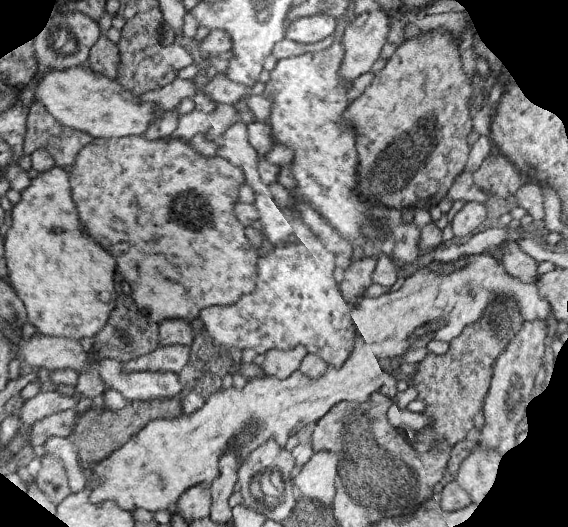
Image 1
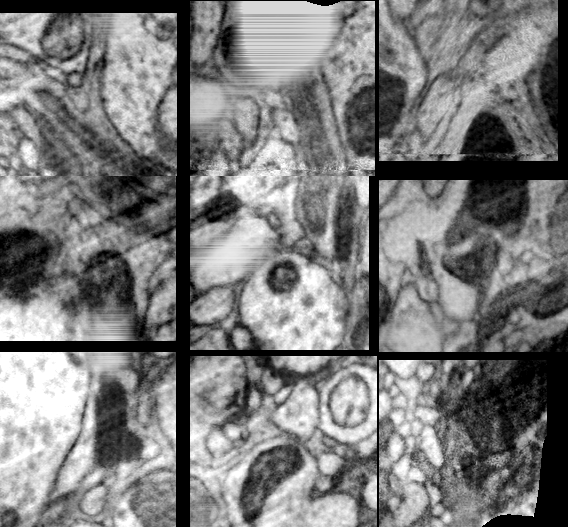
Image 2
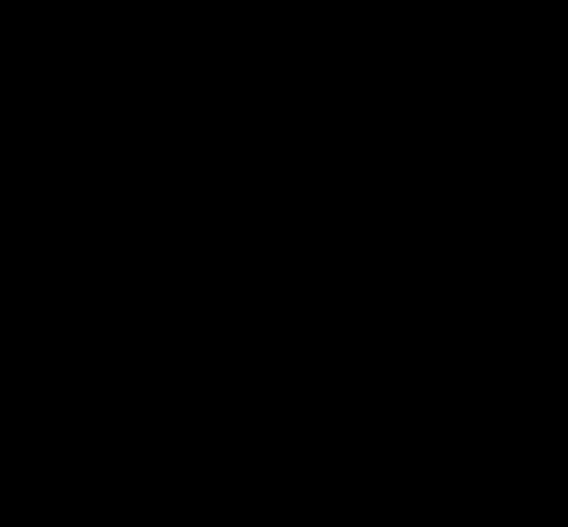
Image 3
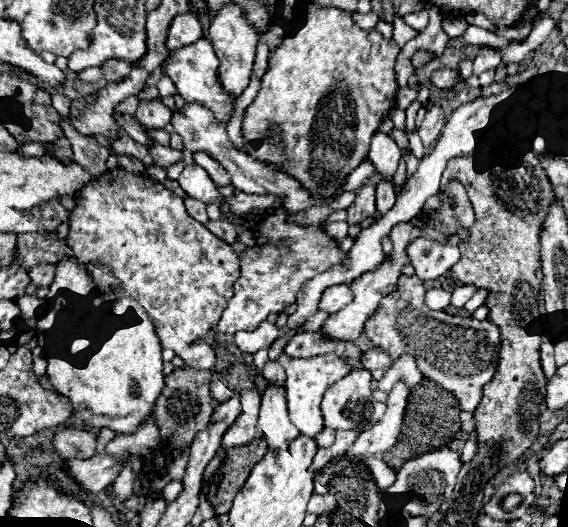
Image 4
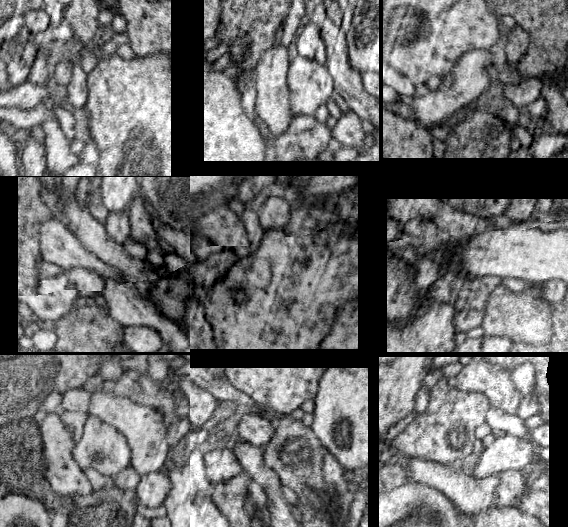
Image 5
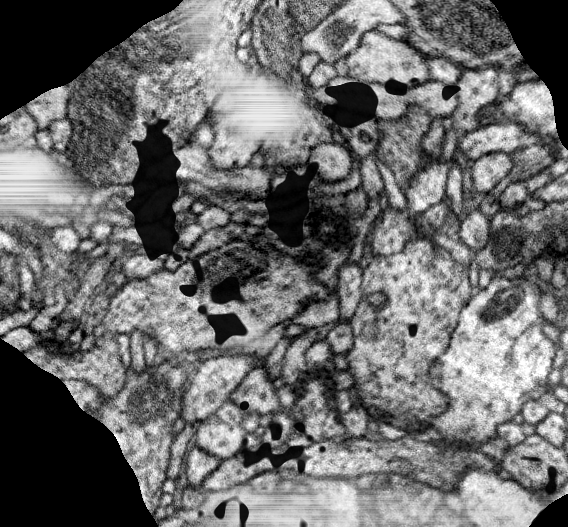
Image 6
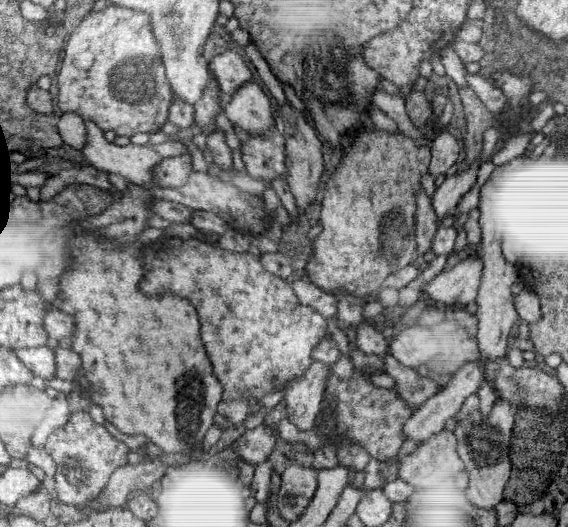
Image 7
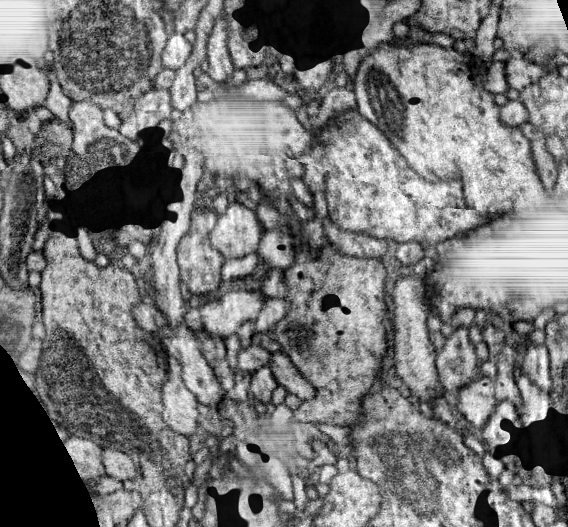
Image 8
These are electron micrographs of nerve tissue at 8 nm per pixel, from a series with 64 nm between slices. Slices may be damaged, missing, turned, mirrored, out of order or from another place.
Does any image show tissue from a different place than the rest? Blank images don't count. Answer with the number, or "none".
2

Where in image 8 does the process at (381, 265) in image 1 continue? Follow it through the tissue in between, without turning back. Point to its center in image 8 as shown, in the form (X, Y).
(250, 358)

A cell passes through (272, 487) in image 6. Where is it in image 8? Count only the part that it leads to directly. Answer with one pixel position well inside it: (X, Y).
(535, 360)

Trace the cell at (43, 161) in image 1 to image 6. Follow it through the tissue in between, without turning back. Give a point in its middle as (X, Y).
(510, 430)

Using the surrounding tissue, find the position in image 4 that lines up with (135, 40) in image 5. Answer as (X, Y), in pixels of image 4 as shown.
(353, 7)

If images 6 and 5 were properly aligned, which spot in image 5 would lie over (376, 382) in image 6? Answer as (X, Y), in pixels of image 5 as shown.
(312, 250)

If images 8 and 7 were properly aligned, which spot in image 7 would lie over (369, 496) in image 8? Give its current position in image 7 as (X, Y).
(377, 47)

